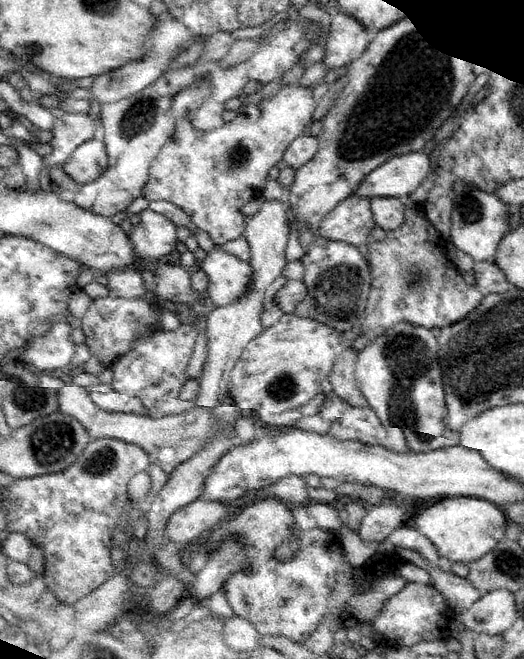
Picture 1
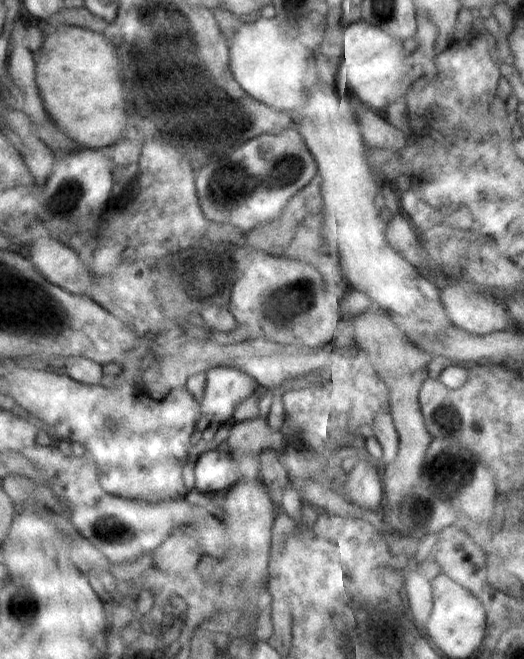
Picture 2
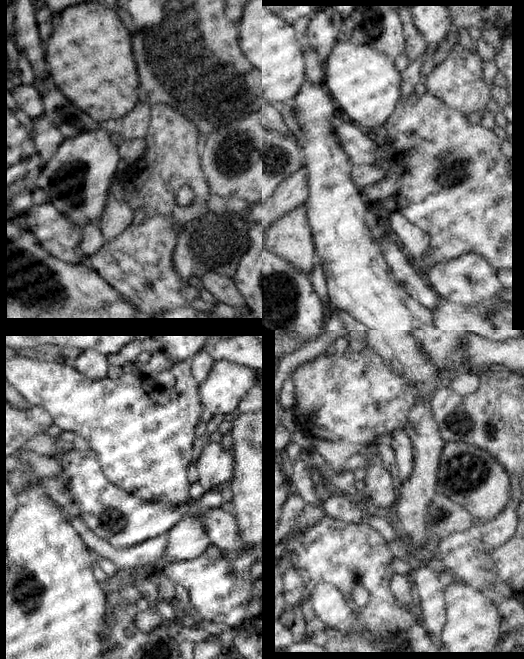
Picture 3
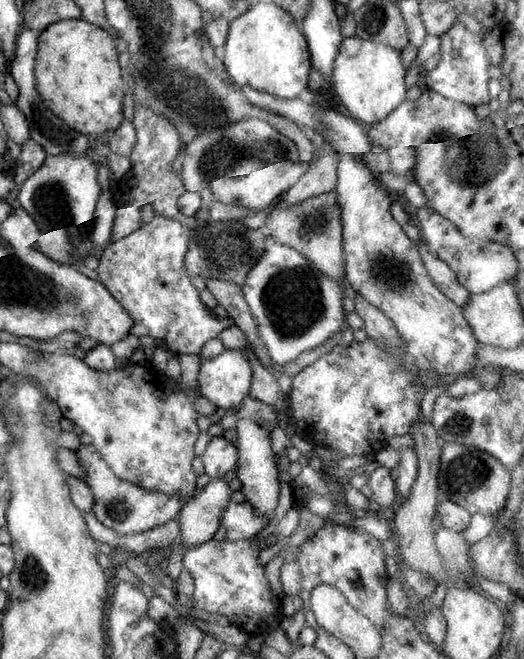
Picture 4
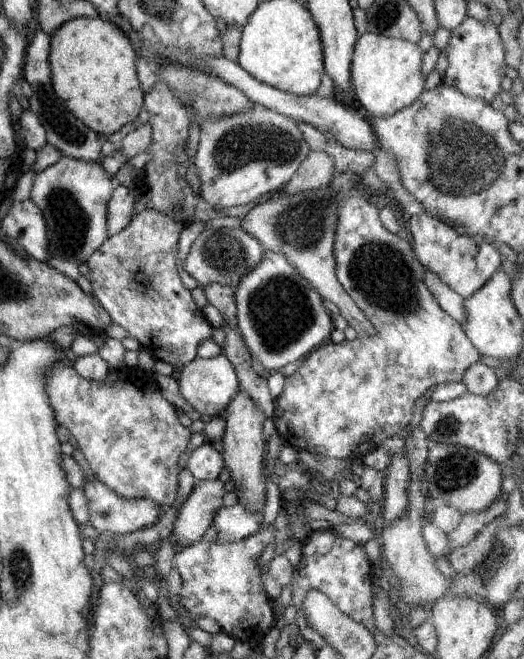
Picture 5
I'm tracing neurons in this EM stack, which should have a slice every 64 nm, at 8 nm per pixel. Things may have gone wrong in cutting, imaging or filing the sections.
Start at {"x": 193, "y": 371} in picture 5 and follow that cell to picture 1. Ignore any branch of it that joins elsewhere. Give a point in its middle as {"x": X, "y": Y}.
{"x": 229, "y": 278}

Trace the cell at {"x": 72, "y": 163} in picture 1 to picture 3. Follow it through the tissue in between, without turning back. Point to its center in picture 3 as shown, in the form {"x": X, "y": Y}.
{"x": 188, "y": 540}

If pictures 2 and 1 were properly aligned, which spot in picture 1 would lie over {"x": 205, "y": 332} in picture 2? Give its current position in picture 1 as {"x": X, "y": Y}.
{"x": 285, "y": 278}

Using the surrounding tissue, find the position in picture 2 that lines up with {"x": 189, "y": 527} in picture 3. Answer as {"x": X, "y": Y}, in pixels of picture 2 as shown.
{"x": 185, "y": 535}

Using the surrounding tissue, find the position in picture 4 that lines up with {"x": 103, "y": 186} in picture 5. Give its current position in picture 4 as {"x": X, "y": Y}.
{"x": 91, "y": 189}

